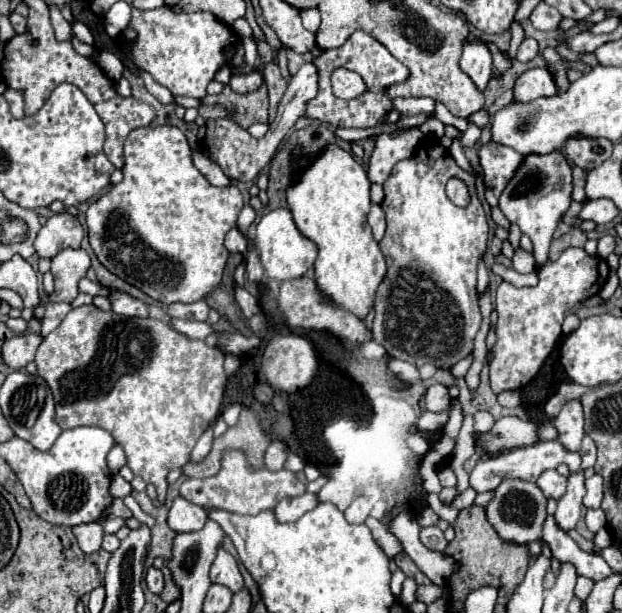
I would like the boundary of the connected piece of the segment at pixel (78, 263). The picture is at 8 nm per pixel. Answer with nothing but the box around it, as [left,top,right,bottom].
[34,249,90,321]

